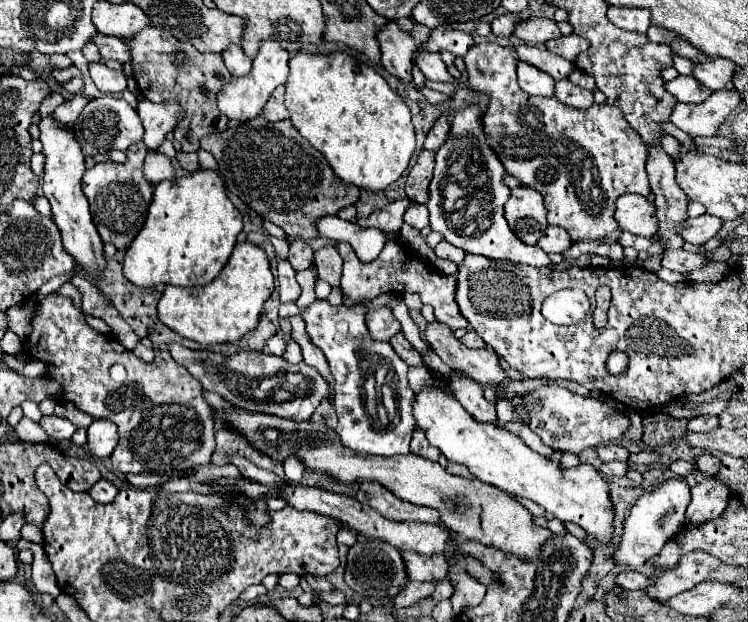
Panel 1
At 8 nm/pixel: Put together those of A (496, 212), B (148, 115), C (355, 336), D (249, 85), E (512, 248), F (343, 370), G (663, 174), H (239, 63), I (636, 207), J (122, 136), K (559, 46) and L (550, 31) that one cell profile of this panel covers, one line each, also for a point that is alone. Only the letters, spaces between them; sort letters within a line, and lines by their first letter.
A E
B
C F
D
G
H
I
J
K
L

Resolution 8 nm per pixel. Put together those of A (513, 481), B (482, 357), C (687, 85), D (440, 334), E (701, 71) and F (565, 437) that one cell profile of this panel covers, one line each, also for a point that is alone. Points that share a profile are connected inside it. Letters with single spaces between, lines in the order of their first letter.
A
B D
C
E
F

